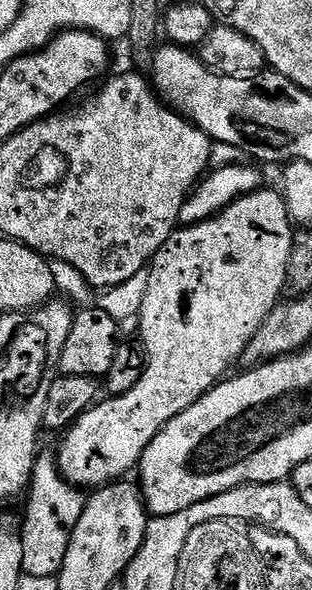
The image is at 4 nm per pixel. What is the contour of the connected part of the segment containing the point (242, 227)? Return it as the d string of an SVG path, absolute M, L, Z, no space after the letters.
M260 189L252 192L251 195L242 196L235 203L229 204L215 218L207 219L202 223L191 226L180 226L171 234L169 241L165 241L165 245L161 245L161 249L157 252L155 258L151 260L149 270L146 272L147 288L145 289L145 301L141 305L137 316L137 324L139 323L137 335L145 345L145 353L147 354L145 373L141 373L141 381L137 381L137 385L133 385L133 389L129 389L129 393L104 398L96 403L95 406L90 407L77 422L67 428L65 434L60 438L64 439L60 441L59 451L57 450L59 472L63 474L64 479L72 487L94 489L130 476L127 474L130 471L132 474L138 468L139 458L145 453L149 441L153 441L153 437L157 437L157 433L161 433L161 429L165 425L169 425L169 421L173 421L173 417L185 413L185 409L193 406L202 395L208 395L215 388L216 383L220 382L230 372L227 370L234 363L238 364L242 360L249 341L253 341L253 337L257 333L257 329L261 329L265 317L269 317L269 313L281 301L283 294L282 286L285 285L286 266L289 262L292 234L291 214L287 212L287 206L282 194L278 190L266 191L266 189Z

